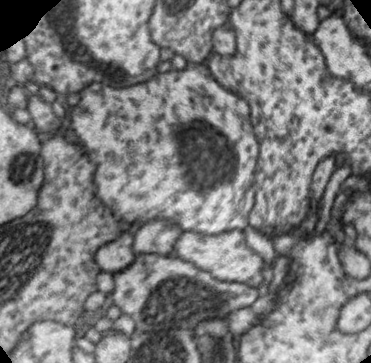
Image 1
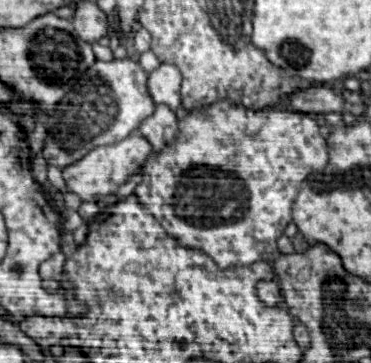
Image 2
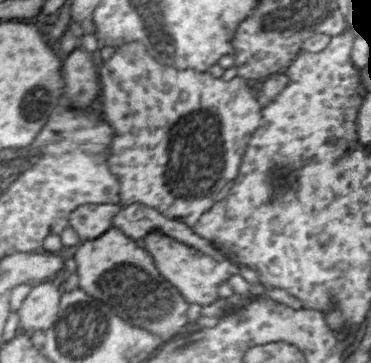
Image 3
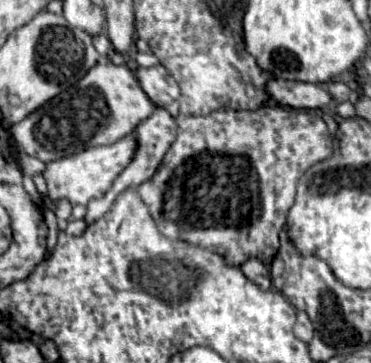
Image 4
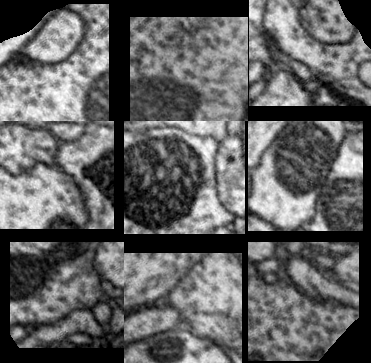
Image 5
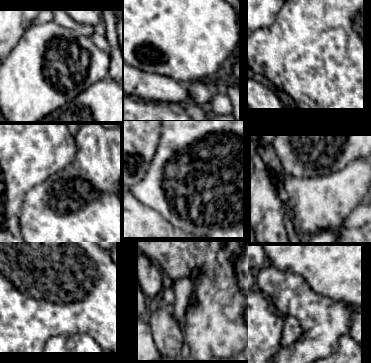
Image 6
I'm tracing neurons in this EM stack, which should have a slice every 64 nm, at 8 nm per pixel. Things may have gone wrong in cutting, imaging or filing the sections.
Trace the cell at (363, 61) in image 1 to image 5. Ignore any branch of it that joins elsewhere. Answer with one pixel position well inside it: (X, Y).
(58, 37)

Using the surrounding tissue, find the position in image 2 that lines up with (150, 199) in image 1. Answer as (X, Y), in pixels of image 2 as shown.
(199, 138)

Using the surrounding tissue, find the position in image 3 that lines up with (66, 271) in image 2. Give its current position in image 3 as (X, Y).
(294, 283)

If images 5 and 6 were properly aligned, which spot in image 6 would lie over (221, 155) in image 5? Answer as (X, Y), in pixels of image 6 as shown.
(137, 171)

